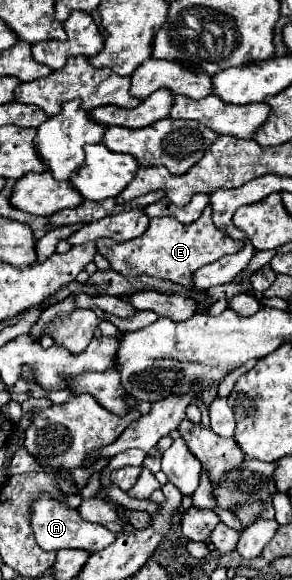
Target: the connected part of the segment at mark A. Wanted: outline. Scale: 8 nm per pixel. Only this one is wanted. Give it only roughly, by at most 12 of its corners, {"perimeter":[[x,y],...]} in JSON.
{"perimeter":[[41,495],[31,527],[43,551],[97,553],[117,539]]}

